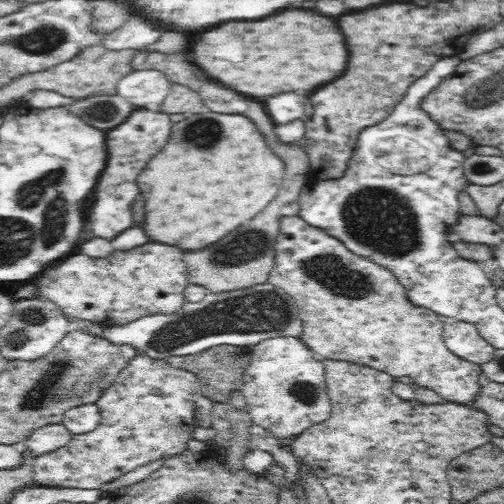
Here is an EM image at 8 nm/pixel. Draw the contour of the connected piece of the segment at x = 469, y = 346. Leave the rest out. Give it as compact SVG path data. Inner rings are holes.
M454 322L443 325L443 342L454 354L484 368L493 364L497 348L486 342L474 324Z

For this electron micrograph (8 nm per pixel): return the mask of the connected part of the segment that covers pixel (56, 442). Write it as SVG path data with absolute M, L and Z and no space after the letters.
M61 424L46 425L36 429L22 443L30 458L44 456L60 450L71 438L71 435Z

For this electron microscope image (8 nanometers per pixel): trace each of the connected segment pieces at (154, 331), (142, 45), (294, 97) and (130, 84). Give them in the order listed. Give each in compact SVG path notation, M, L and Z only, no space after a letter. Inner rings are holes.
M269 282L228 292L207 292L201 301L185 300L171 313L145 314L130 322L102 325L103 335L111 342L130 343L155 359L190 356L219 344L251 348L262 340L278 336L298 338L300 334L294 301L282 289Z
M130 15L124 26L110 34L103 35L100 45L104 50L109 50L110 52L152 49L153 45L161 37L160 34L162 34L160 30L154 30L152 26L153 24L146 26L146 22Z
M284 92L270 98L260 98L268 118L276 124L288 124L292 120L300 120L304 114L304 104L296 92Z
M139 68L126 73L118 81L115 94L136 109L159 112L171 83L160 71Z

